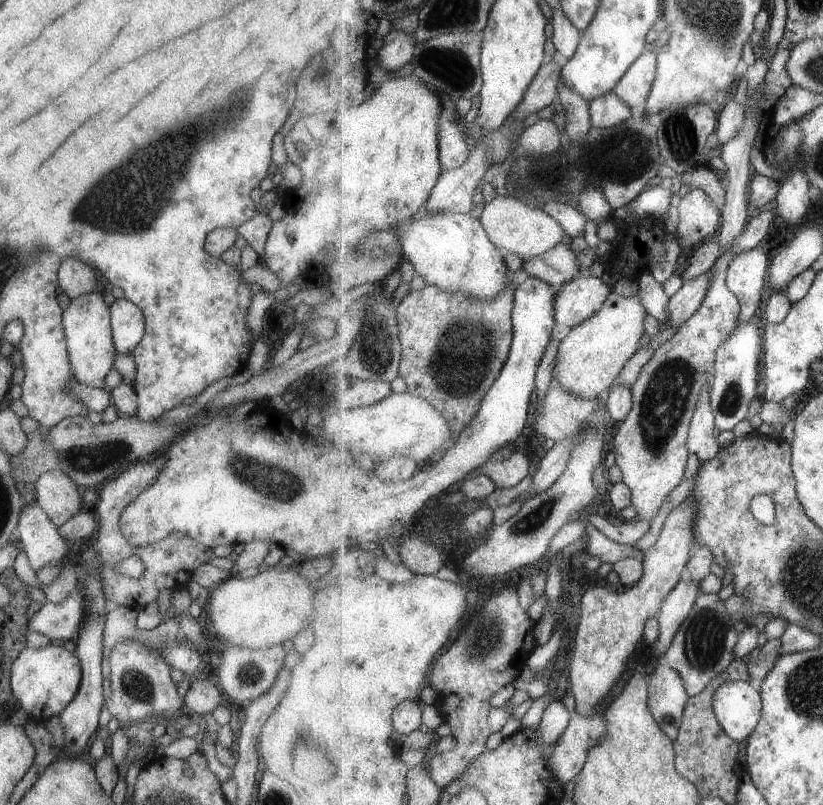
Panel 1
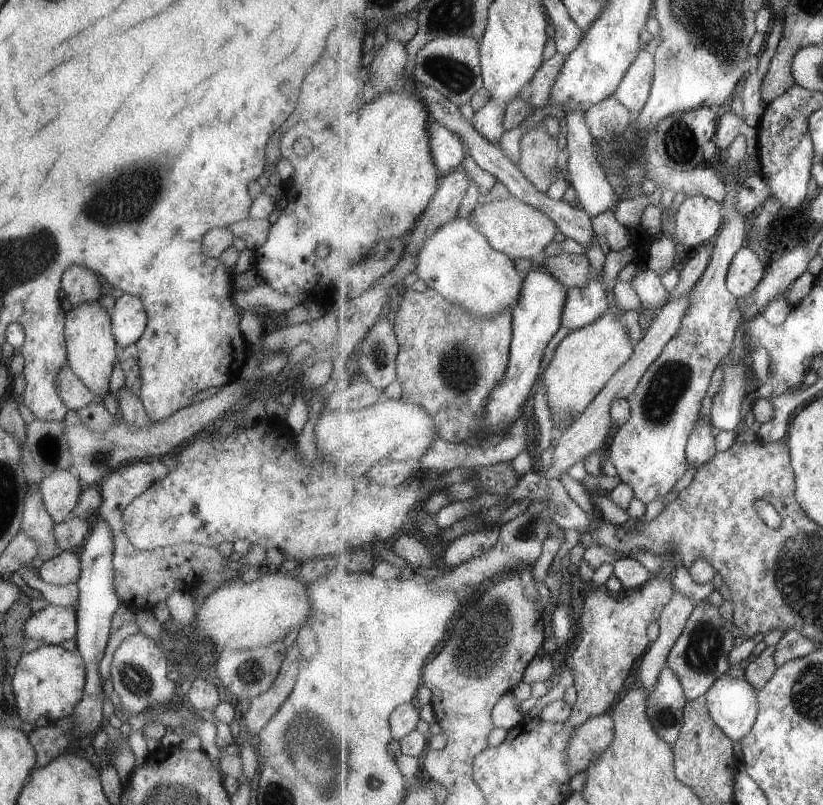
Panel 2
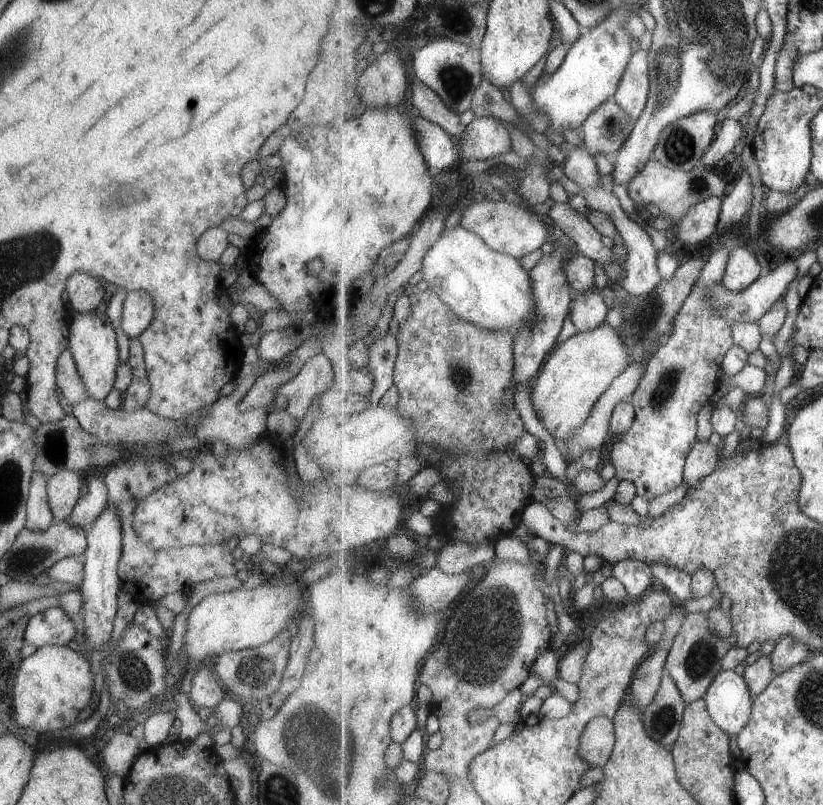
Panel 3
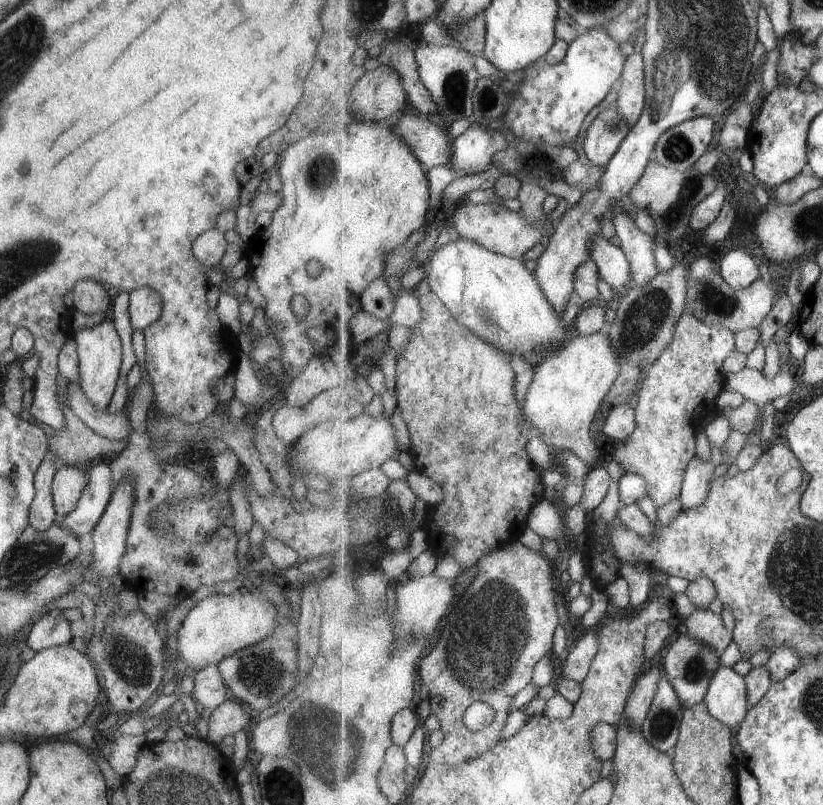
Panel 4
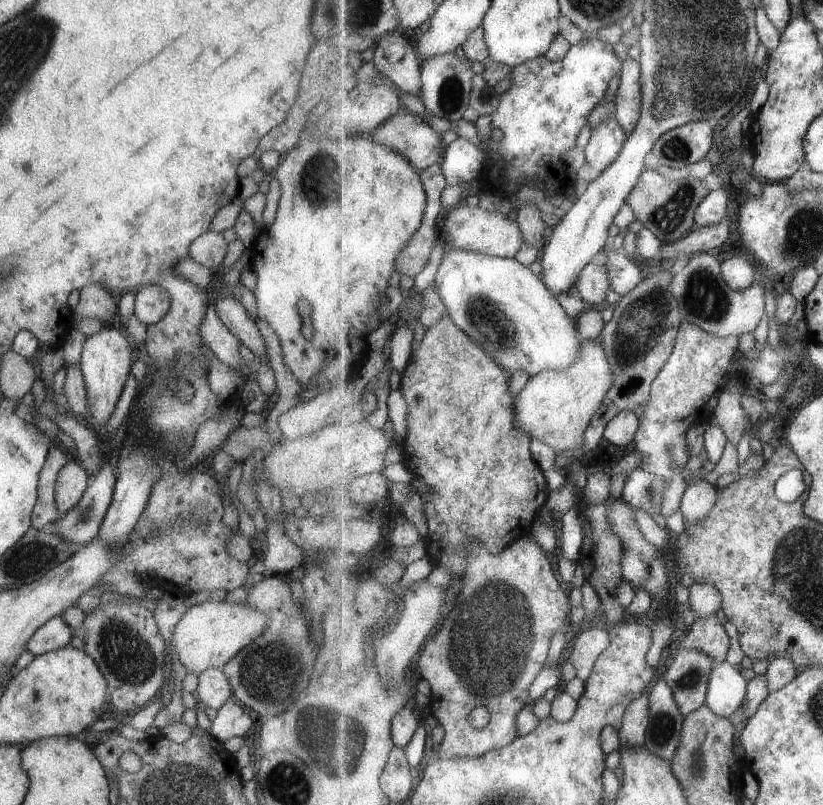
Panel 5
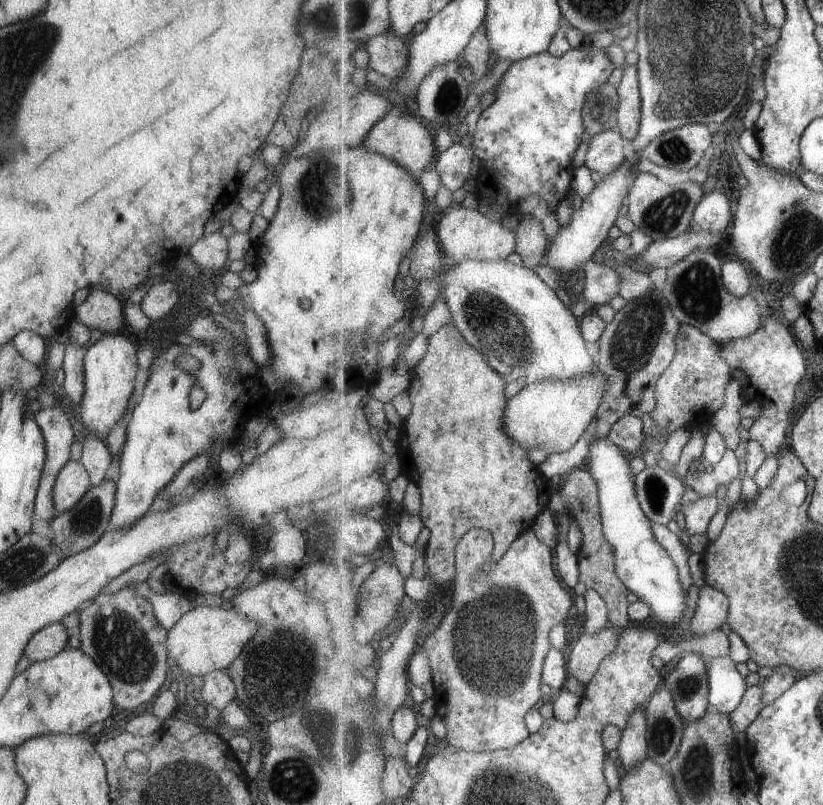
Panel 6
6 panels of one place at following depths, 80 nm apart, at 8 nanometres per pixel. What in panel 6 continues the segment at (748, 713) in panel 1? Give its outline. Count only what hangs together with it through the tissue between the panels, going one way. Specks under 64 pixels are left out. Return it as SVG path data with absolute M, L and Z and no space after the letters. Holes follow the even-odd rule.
M701 656L708 664L711 708L730 715L744 699L747 682L737 670L737 662L732 656Z

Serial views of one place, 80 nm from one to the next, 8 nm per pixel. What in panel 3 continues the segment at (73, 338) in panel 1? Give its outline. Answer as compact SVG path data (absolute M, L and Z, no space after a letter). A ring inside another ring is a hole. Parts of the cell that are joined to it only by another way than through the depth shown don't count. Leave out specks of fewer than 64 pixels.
M72 313L67 342L76 371L84 384L86 396L103 402L114 387L115 368L120 364L113 325L105 314L96 316L94 313Z

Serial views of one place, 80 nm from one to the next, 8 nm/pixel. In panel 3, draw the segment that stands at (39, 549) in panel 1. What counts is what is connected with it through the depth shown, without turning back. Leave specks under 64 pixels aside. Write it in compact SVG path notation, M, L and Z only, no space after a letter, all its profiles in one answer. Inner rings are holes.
M39 471L31 473L30 487L26 500L26 523L25 529L43 531L53 524L46 493L47 477Z

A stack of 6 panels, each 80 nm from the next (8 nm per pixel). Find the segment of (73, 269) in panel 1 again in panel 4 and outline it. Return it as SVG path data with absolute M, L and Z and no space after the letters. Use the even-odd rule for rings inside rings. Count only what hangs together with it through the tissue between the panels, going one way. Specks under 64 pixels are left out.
M81 280L73 288L73 310L86 315L105 313L108 315L109 296L101 284L91 280Z

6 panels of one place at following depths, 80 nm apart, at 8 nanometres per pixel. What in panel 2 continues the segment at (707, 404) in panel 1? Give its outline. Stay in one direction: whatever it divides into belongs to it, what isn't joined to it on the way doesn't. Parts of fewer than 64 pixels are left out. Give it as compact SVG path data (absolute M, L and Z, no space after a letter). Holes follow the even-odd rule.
M700 420L688 442L688 464L697 471L717 454L712 421Z

